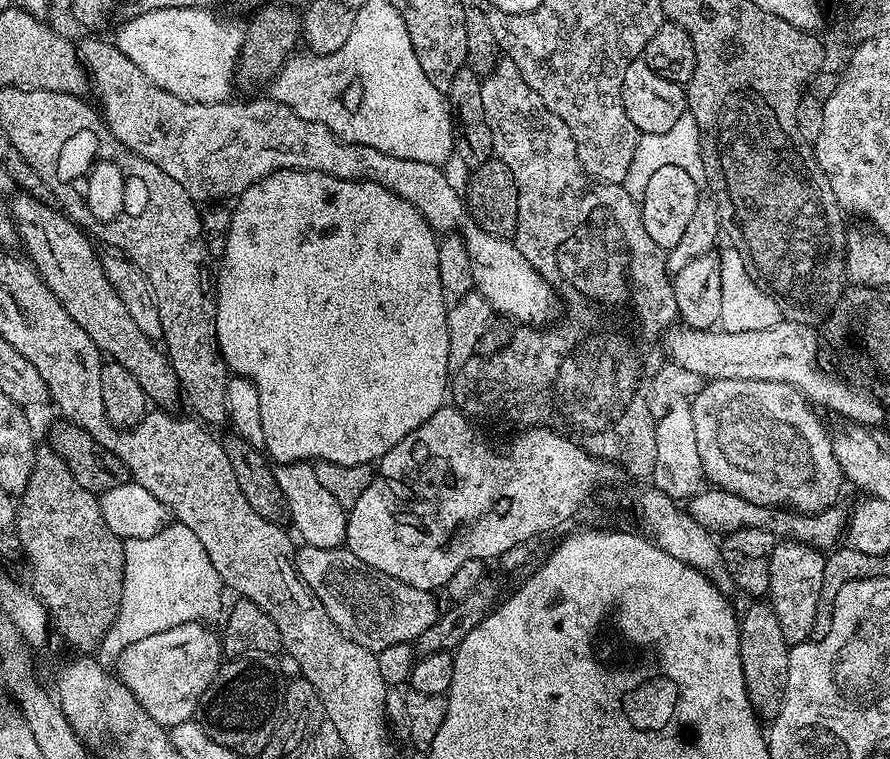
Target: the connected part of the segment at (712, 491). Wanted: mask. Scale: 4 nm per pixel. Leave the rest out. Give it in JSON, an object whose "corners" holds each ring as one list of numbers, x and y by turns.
{"corners":[[715,486,705,487,690,501,690,511,694,519,713,534,732,533,740,528,757,528,768,531,775,538,797,540,817,550,832,550,841,543,846,532,846,516,838,509,839,507,833,506,815,514,799,514,794,510,755,504,738,494,727,492,725,488]]}

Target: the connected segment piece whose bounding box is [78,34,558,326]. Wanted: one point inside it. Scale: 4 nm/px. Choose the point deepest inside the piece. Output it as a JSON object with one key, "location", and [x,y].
{"location":[214,151]}

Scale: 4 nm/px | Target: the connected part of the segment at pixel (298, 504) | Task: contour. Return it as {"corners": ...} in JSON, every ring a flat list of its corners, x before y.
{"corners":[[296,460,293,464,276,464,276,481,282,486,282,498,286,498,288,518,291,527,296,527,295,535,301,536,301,541,310,546,322,546,323,548,338,548,345,543,344,535,348,518,346,510,318,482,318,474,311,463]]}

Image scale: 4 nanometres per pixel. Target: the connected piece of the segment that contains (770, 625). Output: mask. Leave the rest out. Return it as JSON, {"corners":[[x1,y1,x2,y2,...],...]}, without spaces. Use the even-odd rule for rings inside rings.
{"corners":[[752,602,739,617,740,621,740,653,742,654,742,674,746,678,746,694,750,698,750,706,755,710,761,721,770,722,782,710,786,682,790,674,790,645,782,638,782,629,778,626,778,614,774,614,771,603]]}

